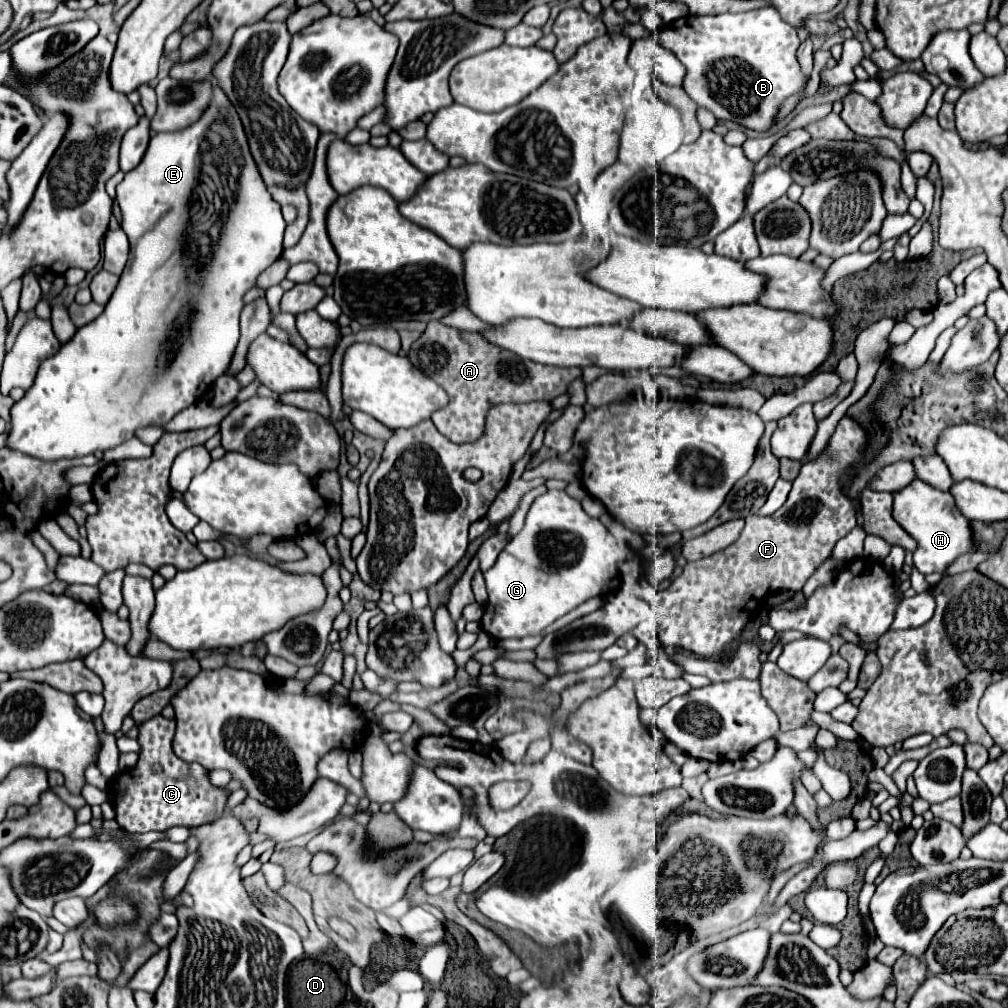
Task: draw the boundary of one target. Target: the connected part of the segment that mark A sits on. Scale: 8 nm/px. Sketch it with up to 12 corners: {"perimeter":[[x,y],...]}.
{"perimeter":[[439,321],[409,361],[447,391],[431,421],[479,439],[489,407],[553,401],[577,367],[527,361]]}

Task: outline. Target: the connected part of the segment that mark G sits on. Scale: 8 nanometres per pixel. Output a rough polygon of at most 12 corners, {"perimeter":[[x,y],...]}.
{"perimeter":[[565,491],[533,501],[483,573],[481,629],[539,635],[623,559]]}

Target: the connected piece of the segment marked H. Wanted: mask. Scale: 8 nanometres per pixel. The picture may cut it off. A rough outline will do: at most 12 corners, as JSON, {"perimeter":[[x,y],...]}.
{"perimeter":[[915,479],[893,519],[919,543],[915,567],[945,573],[973,551],[949,493]]}

